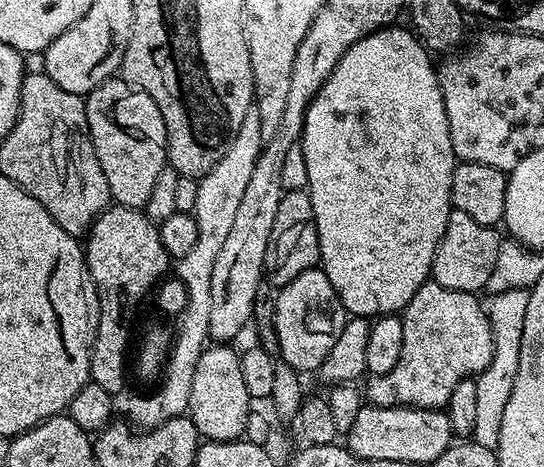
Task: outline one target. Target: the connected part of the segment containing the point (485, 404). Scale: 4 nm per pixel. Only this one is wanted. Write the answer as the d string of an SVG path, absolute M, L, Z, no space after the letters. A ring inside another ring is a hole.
M510 289L506 293L492 295L490 301L492 304L489 302L486 310L492 326L494 353L488 368L475 376L478 394L471 438L478 445L495 449L498 445L498 433L502 433L502 412L506 409L506 404L510 402L510 393L514 393L514 377L518 377L520 347L524 344L528 291Z

